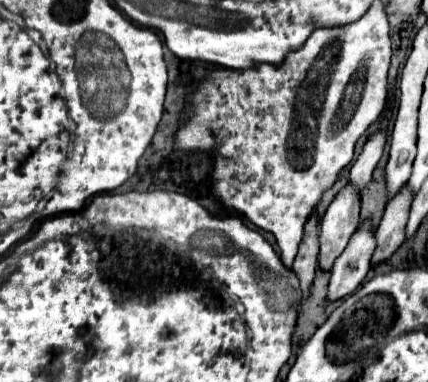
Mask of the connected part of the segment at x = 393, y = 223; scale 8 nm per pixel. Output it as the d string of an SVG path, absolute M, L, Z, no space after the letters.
M404 185L396 197L390 199L386 205L384 217L376 229L376 239L378 247L374 251L372 263L386 261L406 239L406 221L408 221L408 211L412 207L412 191L408 191L408 185Z

